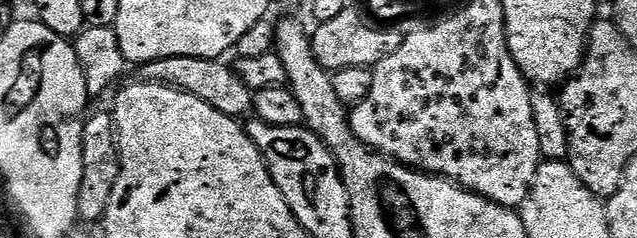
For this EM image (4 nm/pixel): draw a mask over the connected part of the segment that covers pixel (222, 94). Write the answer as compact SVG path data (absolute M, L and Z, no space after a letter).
M176 56L175 58L159 58L155 62L140 65L140 79L146 84L162 84L168 88L177 88L180 92L191 94L207 106L219 110L223 114L234 118L248 117L253 110L253 93L249 91L232 67L229 68L221 60L204 60L190 56Z

